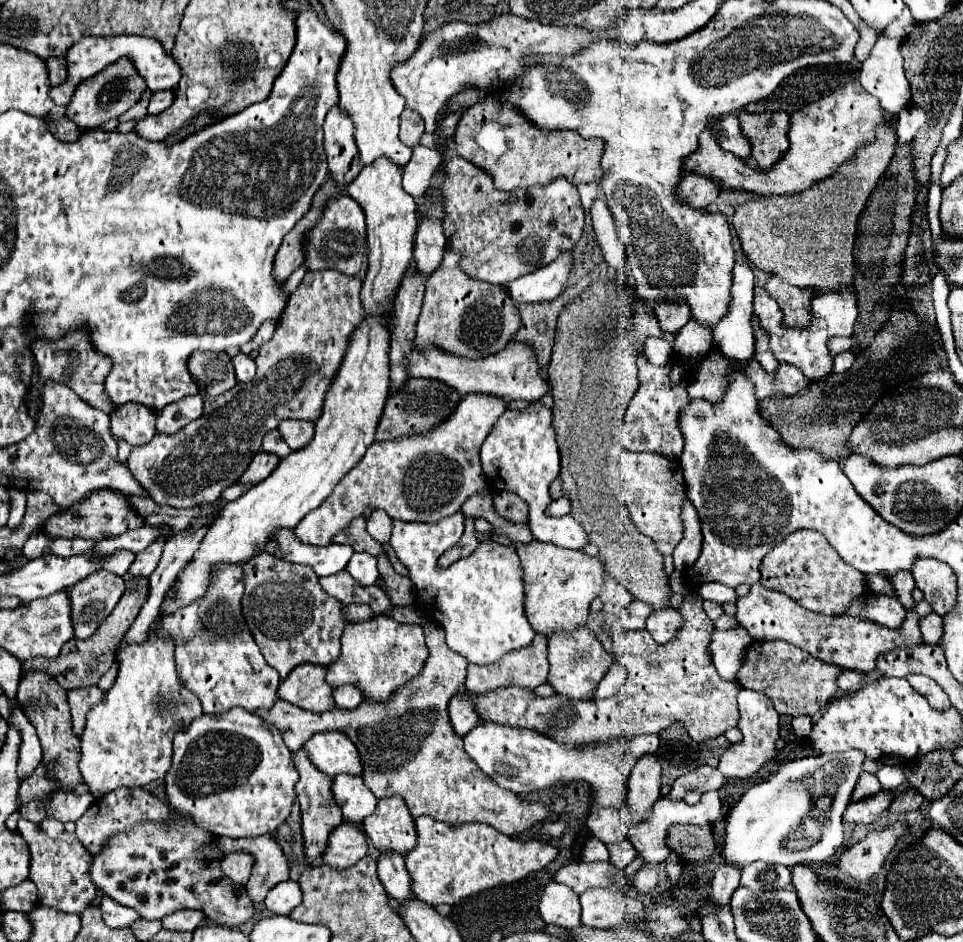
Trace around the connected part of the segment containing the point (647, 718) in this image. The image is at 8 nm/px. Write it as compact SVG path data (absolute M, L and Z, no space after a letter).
M692 593L684 597L684 603L680 605L680 613L684 615L684 627L680 629L678 637L670 643L656 643L646 629L642 631L624 631L620 627L612 627L612 639L614 639L614 661L622 663L628 671L628 679L624 687L608 697L608 699L590 699L590 701L574 701L564 695L552 695L552 697L538 697L530 689L522 687L506 687L506 689L494 689L494 693L468 693L466 689L460 689L464 697L468 697L480 717L480 721L492 721L492 723L504 723L518 729L534 729L538 733L544 733L546 737L552 737L554 741L560 741L568 747L584 747L592 743L604 743L610 739L630 739L644 733L660 733L668 725L680 721L684 723L686 731L694 741L708 741L718 735L722 735L726 729L738 725L738 705L736 705L736 693L740 691L734 681L722 679L710 659L708 643L710 635L714 631L712 619L702 609L702 597Z

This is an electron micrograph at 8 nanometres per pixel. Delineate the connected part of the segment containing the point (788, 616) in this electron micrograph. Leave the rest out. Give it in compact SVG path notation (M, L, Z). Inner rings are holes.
M760 583L752 585L750 593L746 597L740 597L736 607L738 607L736 619L752 639L756 641L782 639L804 649L806 653L810 653L812 657L824 663L832 663L832 665L838 665L840 669L852 669L860 673L874 671L876 659L886 651L892 651L896 647L908 647L908 649L916 647L922 641L918 631L918 619L932 611L932 605L928 605L928 601L920 601L914 607L914 611L906 615L904 625L898 631L892 631L888 627L876 625L874 621L860 619L860 617L844 617L844 615L826 617L820 613L812 613L802 605L798 605L796 601L792 601L788 595L766 589Z

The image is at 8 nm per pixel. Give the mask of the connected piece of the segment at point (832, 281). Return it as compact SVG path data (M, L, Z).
M882 119L876 127L876 139L860 145L852 161L840 165L840 171L832 177L818 181L802 193L766 195L738 205L732 225L748 261L796 287L810 287L814 295L838 293L840 285L850 287L854 281L852 249L858 217L876 181L892 161L896 143L896 119Z

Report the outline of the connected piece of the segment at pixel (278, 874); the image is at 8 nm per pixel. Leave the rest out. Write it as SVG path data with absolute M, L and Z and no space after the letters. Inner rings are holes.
M220 837L218 845L224 855L236 851L248 851L254 855L256 863L246 885L246 891L254 903L262 903L266 893L282 881L288 881L288 861L280 845L272 837L256 839L230 839Z

